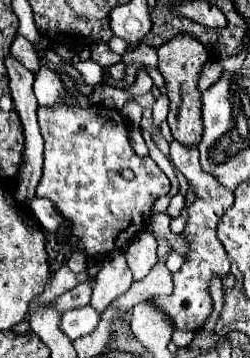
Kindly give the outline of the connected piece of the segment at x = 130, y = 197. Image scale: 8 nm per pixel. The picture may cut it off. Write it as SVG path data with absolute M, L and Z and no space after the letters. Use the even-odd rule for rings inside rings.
M62 98L60 104L38 108L38 124L44 136L40 198L50 198L68 220L72 206L68 244L86 252L90 258L122 250L124 244L144 228L152 202L168 194L170 182L166 174L152 158L138 158L136 154L130 154L126 122L114 108L82 108L68 104L66 98ZM124 168L134 172L132 180L126 180L120 174Z

